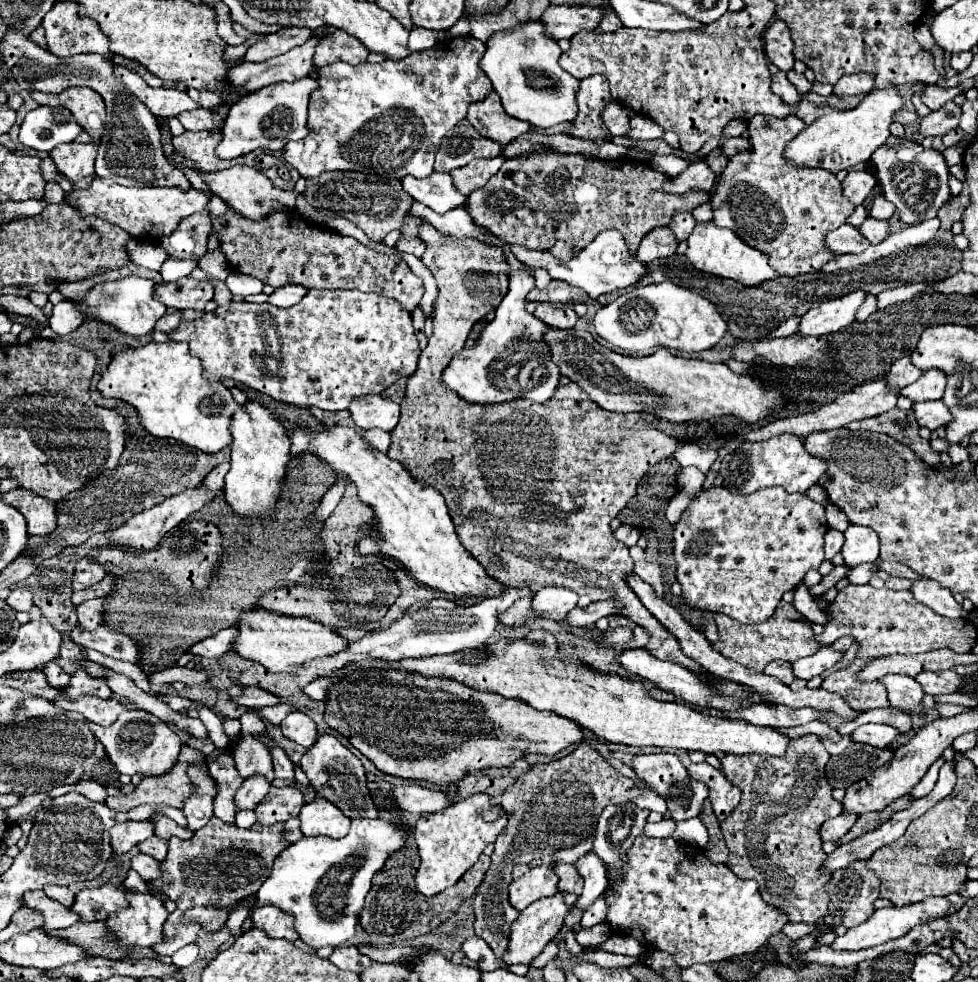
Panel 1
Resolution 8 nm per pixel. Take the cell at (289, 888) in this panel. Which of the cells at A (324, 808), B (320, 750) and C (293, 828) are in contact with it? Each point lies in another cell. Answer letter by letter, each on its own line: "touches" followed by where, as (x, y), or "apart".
A: touches (329, 836)
B: touches (366, 818)
C: touches (295, 842)

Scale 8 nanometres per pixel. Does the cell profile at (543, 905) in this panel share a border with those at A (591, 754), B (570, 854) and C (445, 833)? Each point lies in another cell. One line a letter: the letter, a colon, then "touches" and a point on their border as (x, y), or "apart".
A: touches (508, 935)
B: apart
C: apart

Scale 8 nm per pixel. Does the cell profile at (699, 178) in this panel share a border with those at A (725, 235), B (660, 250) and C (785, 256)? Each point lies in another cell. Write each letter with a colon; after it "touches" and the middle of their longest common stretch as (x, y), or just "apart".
A: apart
B: apart
C: touches (714, 185)

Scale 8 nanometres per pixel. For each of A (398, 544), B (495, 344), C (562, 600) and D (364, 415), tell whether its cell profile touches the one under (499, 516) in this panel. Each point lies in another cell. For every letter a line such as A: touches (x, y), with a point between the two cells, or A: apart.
A: touches (450, 518)
B: touches (487, 403)
C: touches (559, 586)
D: touches (398, 419)

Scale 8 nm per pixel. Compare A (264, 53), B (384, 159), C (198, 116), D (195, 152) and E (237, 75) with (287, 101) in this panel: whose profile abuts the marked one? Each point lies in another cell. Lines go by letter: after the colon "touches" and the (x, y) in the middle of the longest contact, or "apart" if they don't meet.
A: apart
B: touches (307, 117)
C: touches (226, 114)
D: touches (216, 154)
E: touches (271, 84)

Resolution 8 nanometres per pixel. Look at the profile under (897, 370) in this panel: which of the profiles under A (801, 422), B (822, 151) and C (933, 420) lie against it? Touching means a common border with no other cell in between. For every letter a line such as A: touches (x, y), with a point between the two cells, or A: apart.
A: touches (889, 388)
B: apart
C: apart

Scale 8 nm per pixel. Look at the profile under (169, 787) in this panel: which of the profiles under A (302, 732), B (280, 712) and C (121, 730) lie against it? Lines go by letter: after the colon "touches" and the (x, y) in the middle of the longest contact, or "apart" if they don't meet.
A: apart
B: apart
C: touches (171, 768)

